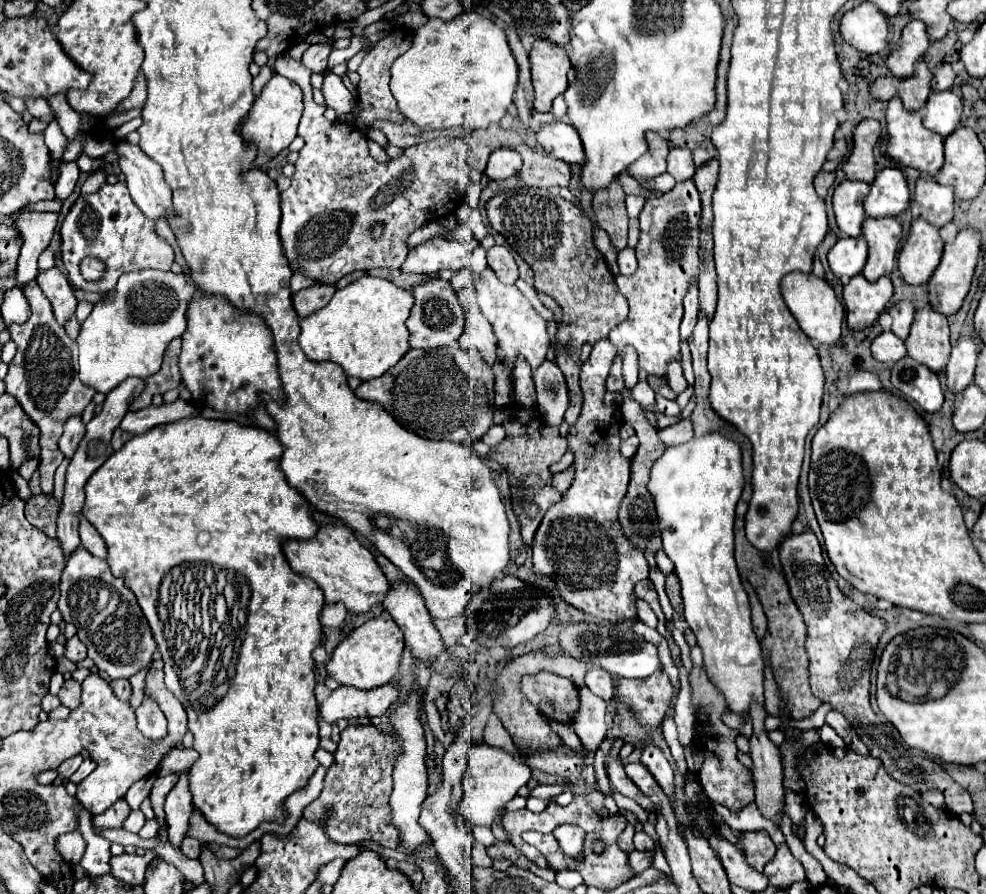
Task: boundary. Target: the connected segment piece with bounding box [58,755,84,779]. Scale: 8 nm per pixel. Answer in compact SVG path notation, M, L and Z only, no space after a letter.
M76 755L76 757L70 757L70 759L66 759L60 767L58 767L58 773L60 773L60 777L64 777L64 779L68 779L80 765L82 765L82 761L84 761L84 757L82 755Z

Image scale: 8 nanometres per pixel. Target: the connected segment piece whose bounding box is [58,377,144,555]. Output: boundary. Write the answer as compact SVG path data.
M126 379L122 381L112 393L106 395L106 401L102 405L102 411L98 415L94 415L94 419L86 425L86 435L80 441L70 467L66 471L66 483L64 483L64 497L62 497L62 507L58 513L58 541L62 545L64 555L70 555L78 545L80 545L80 537L78 537L78 515L82 513L82 505L84 505L84 485L88 481L88 477L110 457L112 447L110 447L110 437L114 433L114 429L120 425L120 421L124 419L124 415L128 413L130 403L142 393L144 389L144 379Z

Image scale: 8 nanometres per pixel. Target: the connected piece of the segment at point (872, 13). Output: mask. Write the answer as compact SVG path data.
M870 1L856 5L842 17L840 33L846 43L868 55L884 51L892 41L888 17Z

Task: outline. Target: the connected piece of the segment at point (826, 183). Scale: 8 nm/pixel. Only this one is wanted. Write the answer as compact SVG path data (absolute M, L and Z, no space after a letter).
M822 171L822 173L816 175L814 187L816 187L816 193L818 193L820 197L826 197L828 189L830 189L832 183L834 183L834 177L836 177L836 173L826 173L826 171Z

